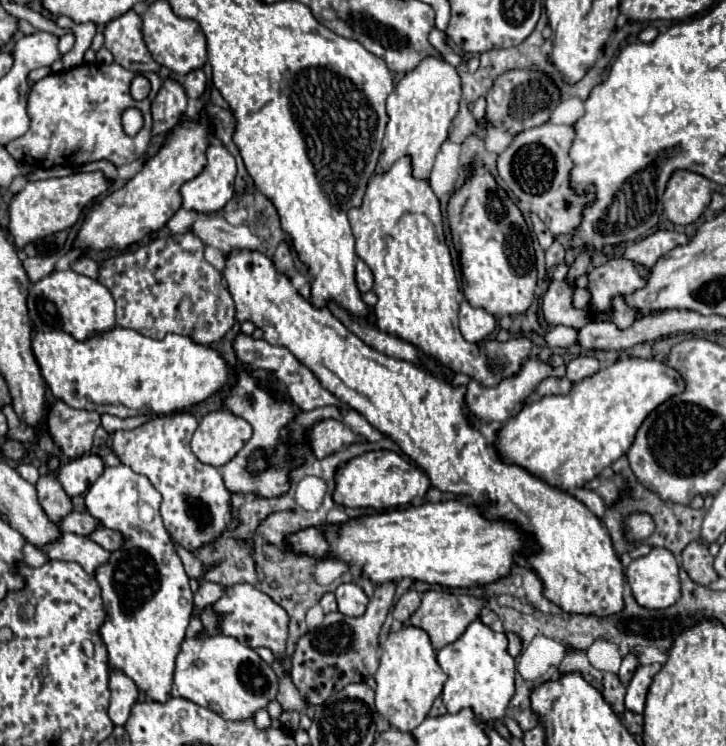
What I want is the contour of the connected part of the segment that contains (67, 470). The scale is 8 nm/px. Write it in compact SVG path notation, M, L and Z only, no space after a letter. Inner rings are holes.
M88 454L62 466L58 476L60 476L62 488L66 490L66 494L74 498L74 496L84 494L88 486L96 482L102 472L104 472L104 460L96 454Z

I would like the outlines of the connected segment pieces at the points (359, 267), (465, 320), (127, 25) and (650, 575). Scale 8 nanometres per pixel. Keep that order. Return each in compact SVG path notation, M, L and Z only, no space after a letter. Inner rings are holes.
M362 260L356 262L356 282L358 282L358 290L362 294L372 290L372 272L370 272L370 268Z
M466 300L460 304L460 332L468 342L488 338L496 328L496 318L484 308L472 308Z
M126 12L104 26L104 48L114 56L114 62L132 72L158 72L160 64L152 60L144 38L142 20L136 12Z
M654 548L648 556L632 560L626 580L636 602L648 610L668 608L680 598L678 562L666 548Z

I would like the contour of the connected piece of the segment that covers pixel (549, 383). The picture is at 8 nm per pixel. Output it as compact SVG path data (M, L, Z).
M546 378L538 386L538 396L550 396L550 394L568 394L572 390L572 382L568 378Z

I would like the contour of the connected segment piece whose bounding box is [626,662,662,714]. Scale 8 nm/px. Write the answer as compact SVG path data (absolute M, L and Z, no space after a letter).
M654 662L654 664L640 664L636 674L632 676L630 684L628 684L628 692L626 692L626 708L630 712L644 712L644 702L646 702L646 694L648 688L652 684L652 678L660 672L662 664Z

